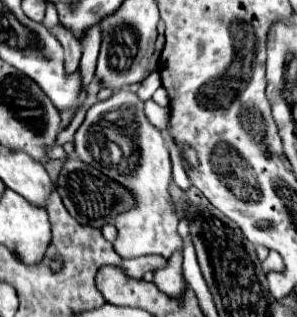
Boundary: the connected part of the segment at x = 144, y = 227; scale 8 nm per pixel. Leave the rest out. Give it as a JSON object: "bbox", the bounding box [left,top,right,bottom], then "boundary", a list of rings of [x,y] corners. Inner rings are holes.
{"bbox":[74,88,182,258],"boundary":[[[122,88],[114,92],[108,100],[96,102],[86,112],[86,120],[78,128],[74,144],[76,154],[82,162],[98,166],[98,170],[132,190],[132,194],[136,196],[138,206],[126,214],[120,214],[114,222],[114,226],[118,228],[114,250],[118,250],[122,258],[138,258],[146,254],[160,254],[170,258],[174,250],[182,248],[182,238],[176,232],[178,216],[168,196],[168,184],[172,180],[170,154],[162,138],[162,132],[156,126],[152,126],[146,118],[144,100],[140,100],[136,92]],[[124,136],[128,136],[132,144],[114,146],[114,142],[122,142]]]}

